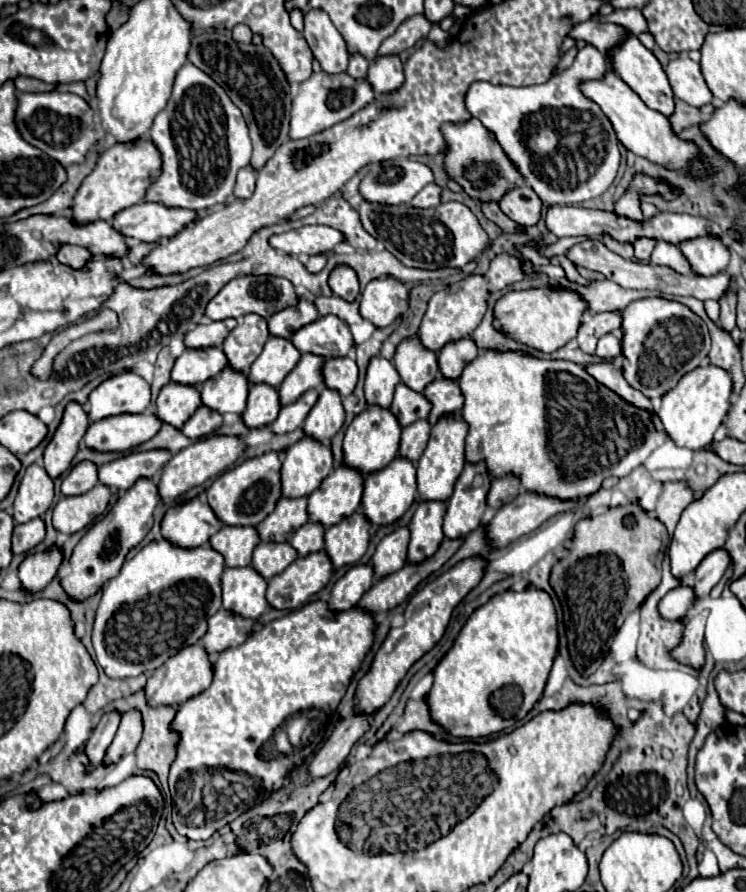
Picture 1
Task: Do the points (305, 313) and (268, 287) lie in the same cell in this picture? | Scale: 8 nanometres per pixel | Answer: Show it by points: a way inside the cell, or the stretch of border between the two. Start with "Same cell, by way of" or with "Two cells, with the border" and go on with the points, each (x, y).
Two cells, with the border (267, 319), (271, 318), (274, 314), (280, 313), (282, 310), (291, 309), (291, 307), (299, 305), (299, 298)

